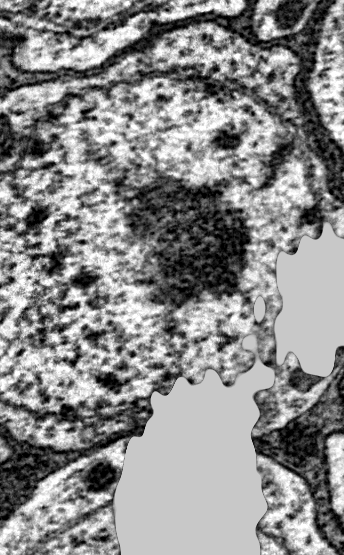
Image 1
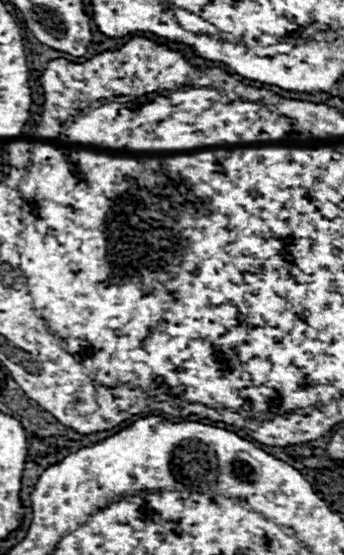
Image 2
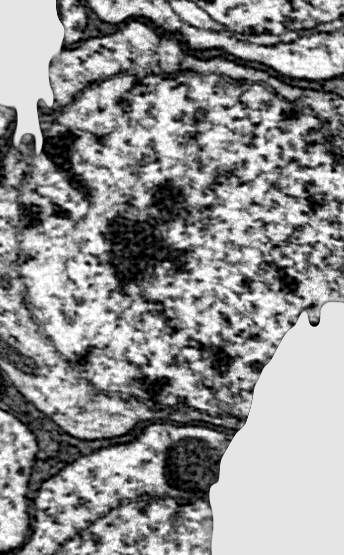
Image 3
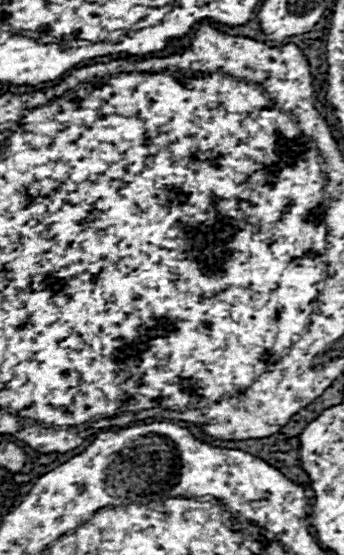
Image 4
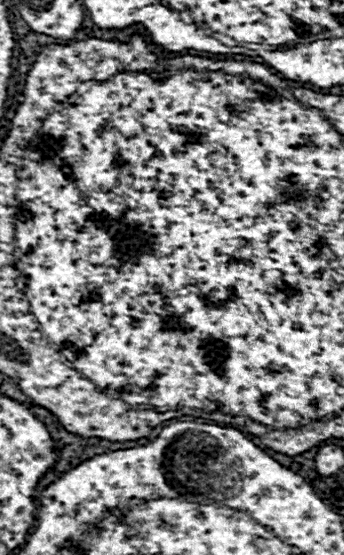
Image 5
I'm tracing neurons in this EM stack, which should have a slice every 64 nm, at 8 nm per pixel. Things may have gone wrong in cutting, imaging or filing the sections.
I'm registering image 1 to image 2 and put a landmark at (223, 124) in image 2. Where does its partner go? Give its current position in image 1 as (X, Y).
(121, 109)

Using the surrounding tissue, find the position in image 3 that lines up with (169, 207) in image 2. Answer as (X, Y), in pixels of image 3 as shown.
(170, 219)

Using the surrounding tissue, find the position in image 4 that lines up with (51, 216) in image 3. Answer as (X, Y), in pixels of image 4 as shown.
(292, 216)

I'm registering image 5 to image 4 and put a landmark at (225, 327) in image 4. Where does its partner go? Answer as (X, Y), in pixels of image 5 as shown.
(118, 327)

